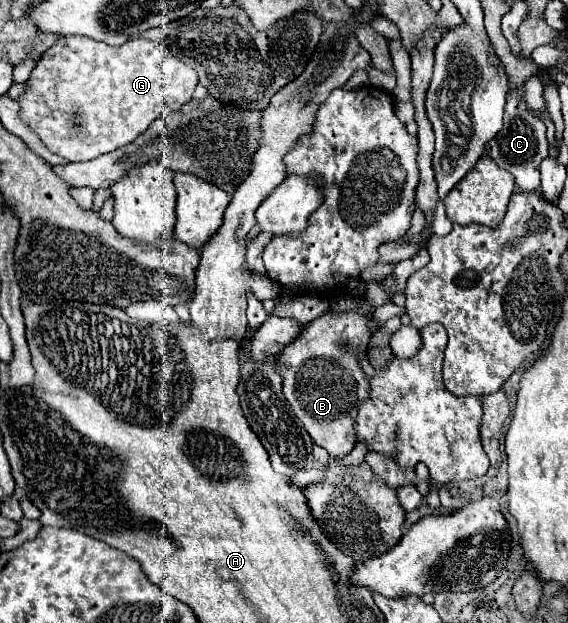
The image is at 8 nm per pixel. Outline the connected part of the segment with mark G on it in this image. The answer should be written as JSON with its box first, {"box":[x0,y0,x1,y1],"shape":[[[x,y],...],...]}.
{"box":[17,37,197,161],"shape":[[[59,37],[57,43],[49,47],[37,61],[17,103],[21,121],[39,135],[51,153],[67,161],[91,161],[99,155],[129,145],[153,121],[177,111],[193,97],[195,85],[197,73],[171,55],[171,51],[161,43],[137,37],[121,47],[109,47],[93,39]]]}

